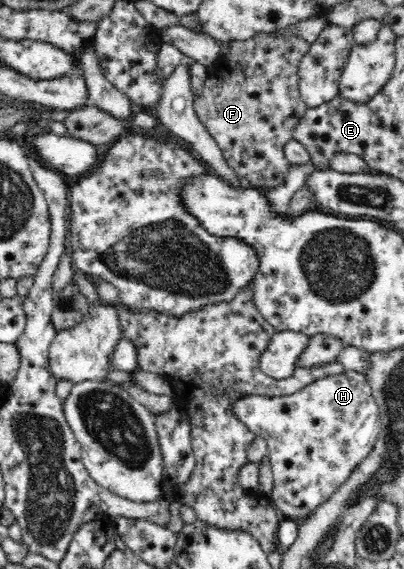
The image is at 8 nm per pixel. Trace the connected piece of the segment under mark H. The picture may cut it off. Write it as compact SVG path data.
M354 370L315 380L301 391L284 396L250 395L233 403L233 414L256 436L265 439L272 467L272 505L283 519L301 523L343 485L353 469L374 448L381 429L380 410L366 376Z

